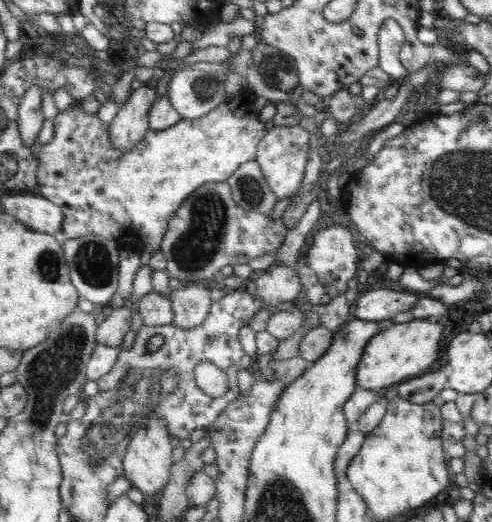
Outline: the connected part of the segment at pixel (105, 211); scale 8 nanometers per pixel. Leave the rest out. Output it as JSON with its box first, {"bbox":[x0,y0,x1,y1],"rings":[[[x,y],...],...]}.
{"bbox":[18,86,266,256],"rings":[[[32,86],[22,97],[18,110],[18,123],[22,140],[34,155],[38,157],[38,186],[40,195],[58,204],[66,218],[60,234],[63,238],[77,239],[83,236],[99,236],[105,240],[119,241],[119,244],[131,246],[144,256],[159,252],[162,242],[170,231],[170,220],[199,187],[207,183],[225,182],[235,174],[242,164],[256,160],[262,138],[266,135],[265,123],[259,120],[259,110],[255,108],[256,96],[246,88],[235,94],[226,94],[224,101],[201,118],[189,120],[182,118],[177,124],[165,130],[153,130],[129,152],[115,148],[110,139],[110,125],[103,123],[97,115],[86,112],[82,101],[72,103],[67,110],[58,113],[54,121],[54,137],[50,143],[37,141],[43,126],[43,108],[41,108],[41,88]]]}

